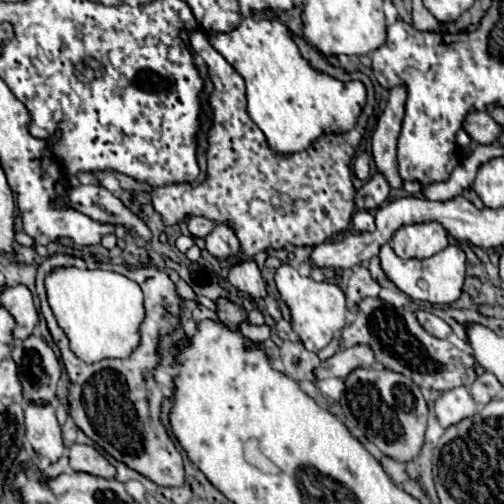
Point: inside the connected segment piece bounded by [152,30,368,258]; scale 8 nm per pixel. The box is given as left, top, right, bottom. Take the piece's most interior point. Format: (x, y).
(245, 179)

